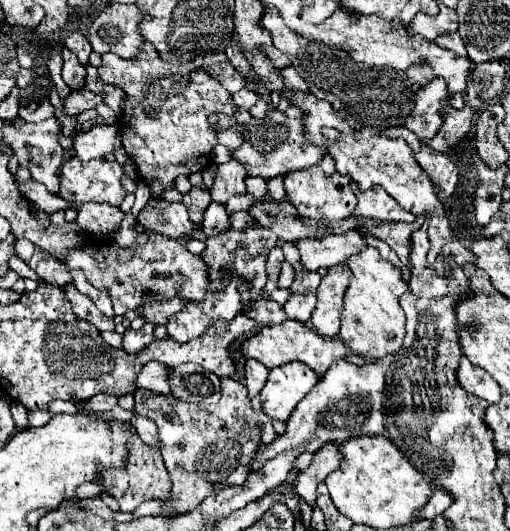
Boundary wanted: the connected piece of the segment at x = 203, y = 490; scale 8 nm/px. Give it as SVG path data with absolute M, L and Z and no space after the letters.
M222 378L222 398L208 408L186 404L172 394L152 394L150 390L136 390L134 400L134 410L148 416L158 426L160 452L172 480L172 498L168 504L176 514L194 510L206 496L212 496L218 490L242 484L250 472L248 462L254 456L256 446L276 438L270 418L252 408L246 386L232 378Z

